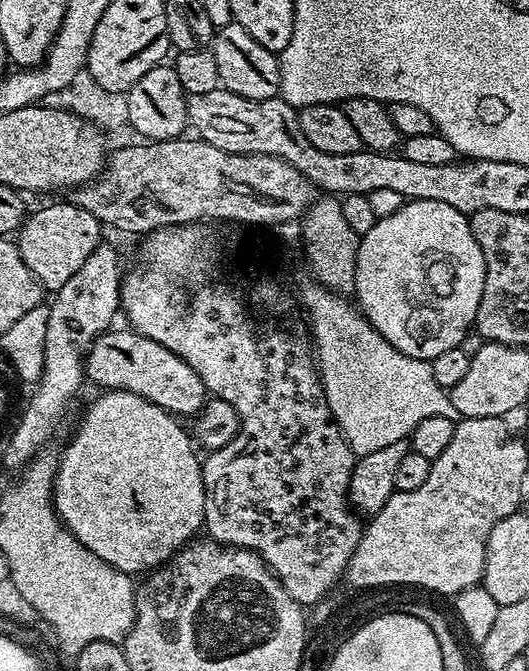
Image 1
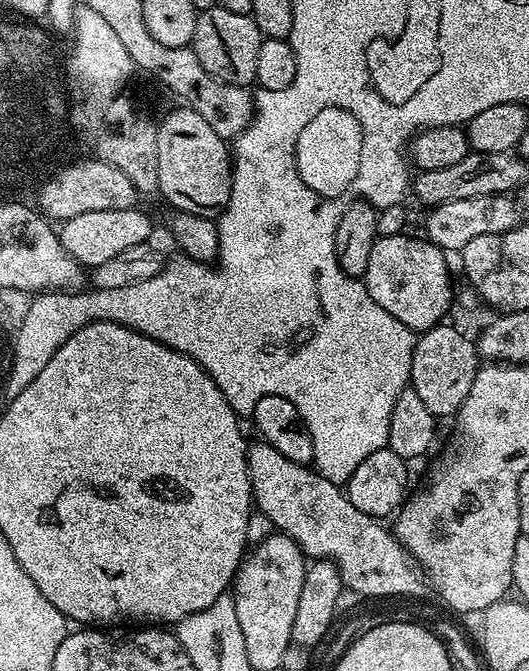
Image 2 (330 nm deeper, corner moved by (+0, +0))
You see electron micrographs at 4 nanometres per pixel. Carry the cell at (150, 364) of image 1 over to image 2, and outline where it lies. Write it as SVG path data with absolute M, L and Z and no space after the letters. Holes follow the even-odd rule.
M252 442L248 446L248 477L255 507L262 514L266 514L266 518L270 518L273 529L279 535L289 536L303 550L305 557L312 560L329 560L335 564L349 593L352 591L360 596L416 598L421 595L419 592L426 588L423 568L400 545L395 535L389 529L387 532L377 517L362 514L362 510L358 510L358 506L354 506L354 502L348 500L345 489L322 478L322 474L317 472L315 467L290 462L290 458L286 458L286 454L278 454L274 446L263 442Z

